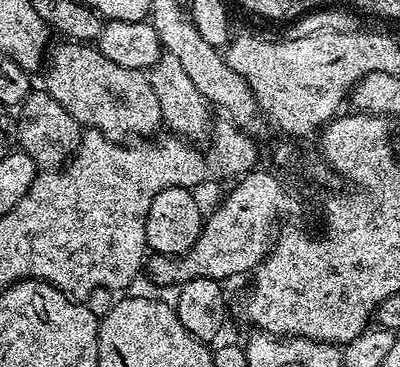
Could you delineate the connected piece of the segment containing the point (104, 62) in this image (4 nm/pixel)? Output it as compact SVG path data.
M69 40L61 44L63 46L49 51L44 66L44 90L70 112L82 128L99 130L105 138L120 143L146 140L159 133L158 126L163 125L160 103L156 100L156 92L152 92L149 77L143 71L115 64L94 44Z

